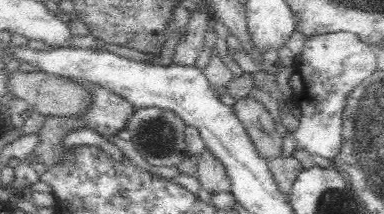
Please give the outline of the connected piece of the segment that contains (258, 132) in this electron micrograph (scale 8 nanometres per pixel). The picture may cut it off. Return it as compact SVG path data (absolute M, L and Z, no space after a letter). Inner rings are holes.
M251 91L244 98L235 99L232 105L235 116L243 123L251 142L263 158L282 156L282 138L277 133L276 124L259 99Z

